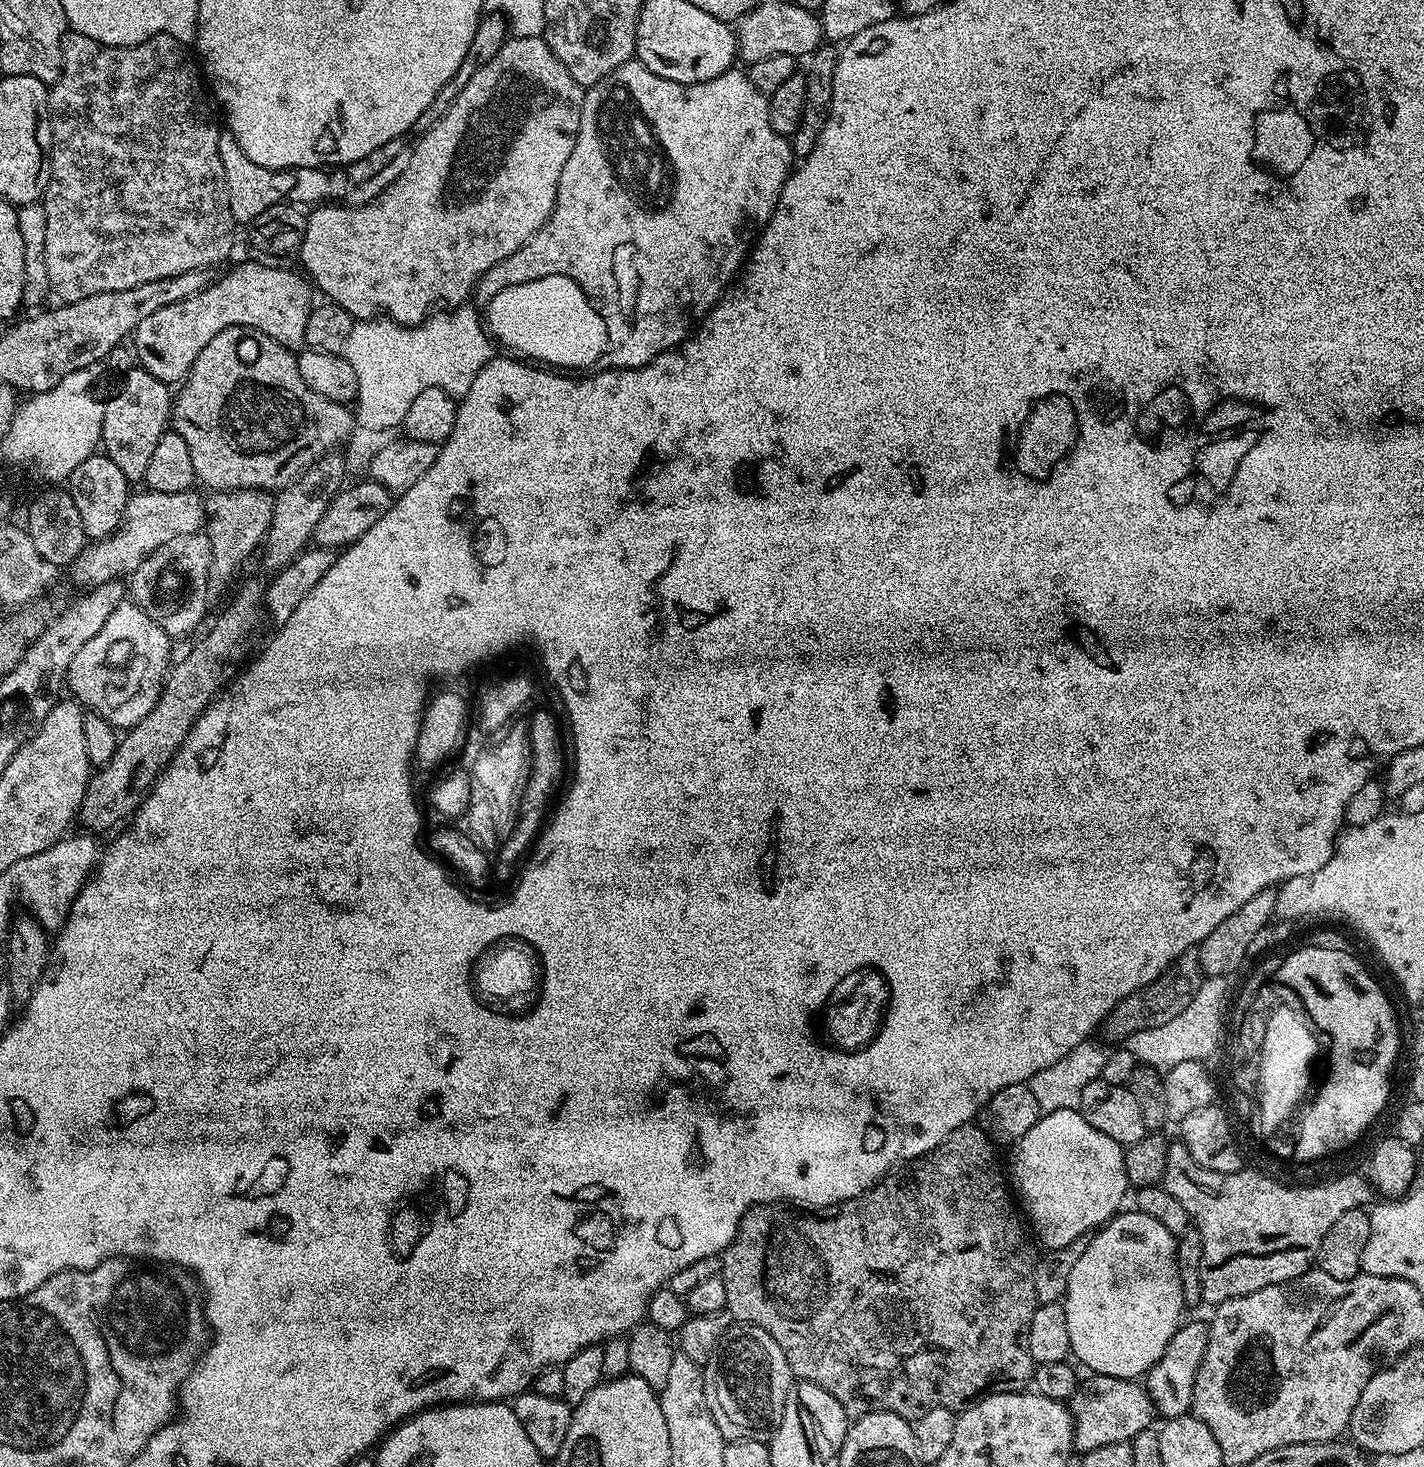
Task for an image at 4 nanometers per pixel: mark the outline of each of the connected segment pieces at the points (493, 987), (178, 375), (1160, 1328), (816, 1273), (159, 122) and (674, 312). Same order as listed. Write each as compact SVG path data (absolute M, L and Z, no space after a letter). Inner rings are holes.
M509 938L482 953L474 965L472 986L475 999L483 1007L505 1014L523 1014L540 1000L540 991L544 989L544 966L523 940Z
M244 262L221 279L212 281L198 294L155 311L139 323L132 335L139 365L164 383L179 383L215 335L238 325L270 334L287 348L303 349L306 318L310 318L314 307L314 288L299 271L296 272Z
M1121 1211L1091 1237L1089 1246L1083 1251L1082 1258L1078 1259L1074 1270L1070 1273L1068 1291L1064 1293L1062 1299L1066 1310L1066 1326L1070 1329L1071 1355L1077 1356L1089 1368L1089 1373L1097 1376L1113 1376L1123 1380L1136 1380L1143 1377L1166 1350L1170 1338L1175 1334L1176 1329L1181 1327L1180 1311L1185 1311L1186 1308L1184 1291L1180 1285L1179 1267L1176 1264L1176 1248L1177 1237L1172 1236L1170 1230L1166 1230L1166 1226L1161 1226L1157 1220L1150 1218L1147 1214L1134 1214L1133 1212Z
M969 1122L951 1132L941 1144L934 1146L934 1150L883 1176L861 1196L815 1210L801 1210L784 1202L754 1205L741 1218L740 1229L722 1253L720 1275L726 1286L727 1312L732 1315L733 1321L766 1330L766 1334L782 1346L782 1354L786 1354L793 1377L826 1390L826 1394L835 1398L850 1418L859 1418L867 1412L889 1412L915 1422L919 1416L926 1414L926 1410L960 1410L985 1394L1025 1391L1034 1380L1028 1335L1030 1318L1034 1318L1034 1310L1038 1306L1035 1294L1037 1257L1032 1256L1032 1248L1024 1237L1024 1228L1012 1209L996 1152L998 1148L992 1139L975 1123Z
M65 31L62 38L62 50L64 51L64 65L62 74L51 85L48 94L48 110L52 113L52 161L50 162L50 182L47 190L44 191L43 206L46 210L46 274L50 274L51 295L57 296L57 301L73 304L82 298L90 298L94 294L110 294L118 290L130 290L134 286L142 286L146 282L154 282L162 278L170 278L178 274L186 274L188 270L195 268L211 269L212 264L220 264L232 252L232 231L238 228L236 219L230 214L230 198L228 197L228 187L226 186L226 174L222 170L222 158L218 154L218 142L220 141L221 125L216 125L216 116L212 113L213 105L210 103L209 93L206 91L205 81L202 79L201 69L197 61L188 57L189 49L180 43L178 38L167 36L159 32L157 36L152 36L145 44L135 44L129 48L119 48L118 46L106 46L102 42L94 42L94 38L86 38L86 34Z
M633 58L618 66L618 70L614 70L597 84L591 85L584 93L584 105L574 150L570 158L566 158L566 166L562 166L562 178L558 178L556 205L550 218L536 233L538 238L560 238L560 244L584 246L584 250L588 250L590 256L598 256L598 266L604 266L606 270L606 272L567 272L564 275L578 282L578 286L586 294L594 310L602 314L602 322L606 322L608 349L600 359L601 369L642 368L655 356L681 347L693 329L707 316L708 311L718 303L720 297L736 279L748 258L750 249L756 243L760 229L767 226L772 212L778 206L782 186L788 181L794 168L792 145L789 137L778 134L774 126L770 126L768 96L752 85L747 71L736 71L723 72L718 78L710 78L710 82L672 83L654 74L647 66Z

